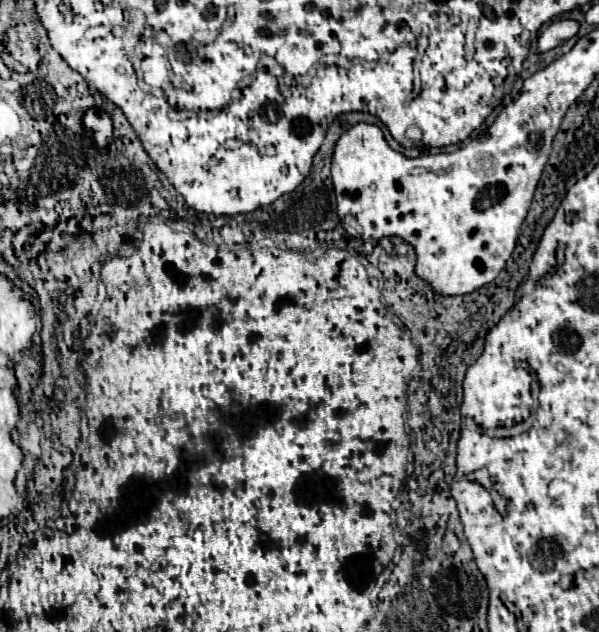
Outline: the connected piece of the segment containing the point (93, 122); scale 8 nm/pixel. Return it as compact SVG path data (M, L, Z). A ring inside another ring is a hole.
M87 110L83 116L83 126L91 132L99 132L99 146L107 146L111 140L109 116L101 110Z

